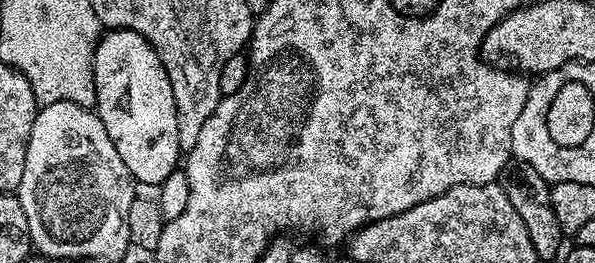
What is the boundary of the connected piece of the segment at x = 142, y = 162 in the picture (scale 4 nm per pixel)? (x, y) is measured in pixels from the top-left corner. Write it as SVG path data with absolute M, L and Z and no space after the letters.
M112 29L96 44L92 72L96 86L94 110L102 125L106 125L106 133L110 133L110 141L114 141L114 149L118 149L118 157L126 161L126 169L130 169L132 178L137 184L162 184L172 171L177 170L182 152L178 141L174 89L170 89L170 77L166 77L166 69L158 53L138 33Z

